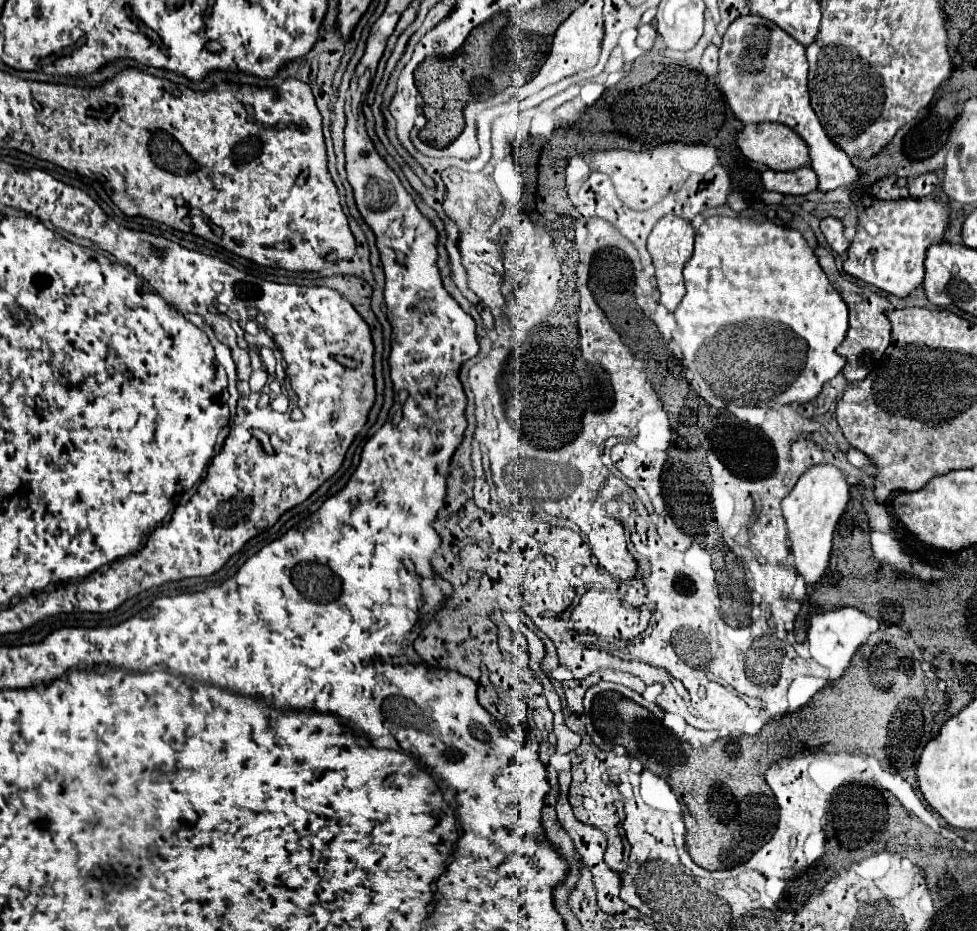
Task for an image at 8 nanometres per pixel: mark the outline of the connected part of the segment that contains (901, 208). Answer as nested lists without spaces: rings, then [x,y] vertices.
[[[934,199],[872,201],[858,215],[856,237],[850,243],[844,271],[894,297],[910,295],[924,279],[926,249],[944,239],[950,227],[950,205]]]

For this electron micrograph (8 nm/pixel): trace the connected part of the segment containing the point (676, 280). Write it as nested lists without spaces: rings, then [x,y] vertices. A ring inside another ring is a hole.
[[[666,215],[662,217],[650,237],[648,237],[648,253],[652,255],[652,263],[656,269],[656,279],[658,279],[658,291],[660,291],[660,303],[668,309],[668,311],[676,311],[678,303],[684,297],[684,277],[682,277],[682,269],[686,259],[690,257],[690,251],[694,249],[694,229],[686,219],[674,217],[674,215]]]

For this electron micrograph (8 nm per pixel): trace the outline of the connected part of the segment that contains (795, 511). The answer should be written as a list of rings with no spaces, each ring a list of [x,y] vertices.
[[[816,465],[798,479],[796,487],[782,501],[782,513],[788,527],[794,565],[808,585],[814,585],[816,581],[820,581],[828,567],[830,549],[832,549],[832,533],[840,515],[846,509],[848,499],[850,499],[848,483],[844,475],[840,473],[840,469],[832,465]]]

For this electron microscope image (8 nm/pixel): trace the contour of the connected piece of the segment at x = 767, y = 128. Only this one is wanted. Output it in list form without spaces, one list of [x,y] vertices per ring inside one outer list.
[[[748,123],[736,137],[736,145],[748,161],[762,163],[774,171],[790,171],[794,167],[810,165],[810,155],[802,143],[802,139],[782,123]]]

